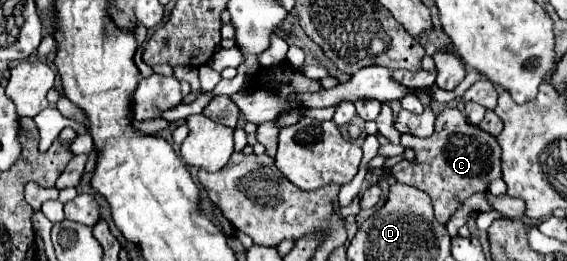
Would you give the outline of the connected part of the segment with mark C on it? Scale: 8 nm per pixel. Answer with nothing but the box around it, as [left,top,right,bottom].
[390,108,502,224]

